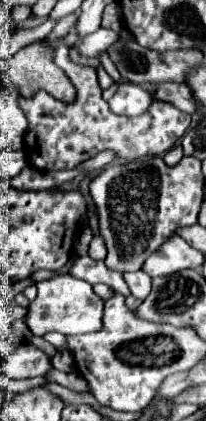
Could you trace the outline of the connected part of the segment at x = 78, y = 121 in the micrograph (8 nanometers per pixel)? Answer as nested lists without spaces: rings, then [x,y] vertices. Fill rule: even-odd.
[[[64,43],[54,47],[54,61],[66,73],[66,77],[72,81],[72,85],[76,87],[76,101],[72,101],[72,103],[58,101],[44,89],[38,89],[32,99],[22,99],[20,97],[20,107],[24,109],[24,113],[28,117],[28,123],[30,123],[28,133],[26,133],[28,151],[30,151],[32,157],[44,155],[44,161],[38,163],[38,167],[36,167],[40,171],[74,169],[78,163],[94,157],[100,151],[108,151],[108,149],[114,151],[118,159],[126,159],[126,161],[148,157],[148,155],[162,155],[162,153],[170,151],[178,143],[178,139],[184,135],[184,131],[190,125],[190,115],[186,115],[184,111],[178,111],[174,105],[166,103],[166,101],[160,101],[160,99],[154,99],[152,105],[148,107],[148,111],[144,115],[140,115],[140,117],[120,117],[120,115],[114,115],[110,111],[108,103],[102,99],[102,89],[99,85],[98,77],[96,77],[96,69],[92,67],[74,67],[70,63],[68,47]]]

